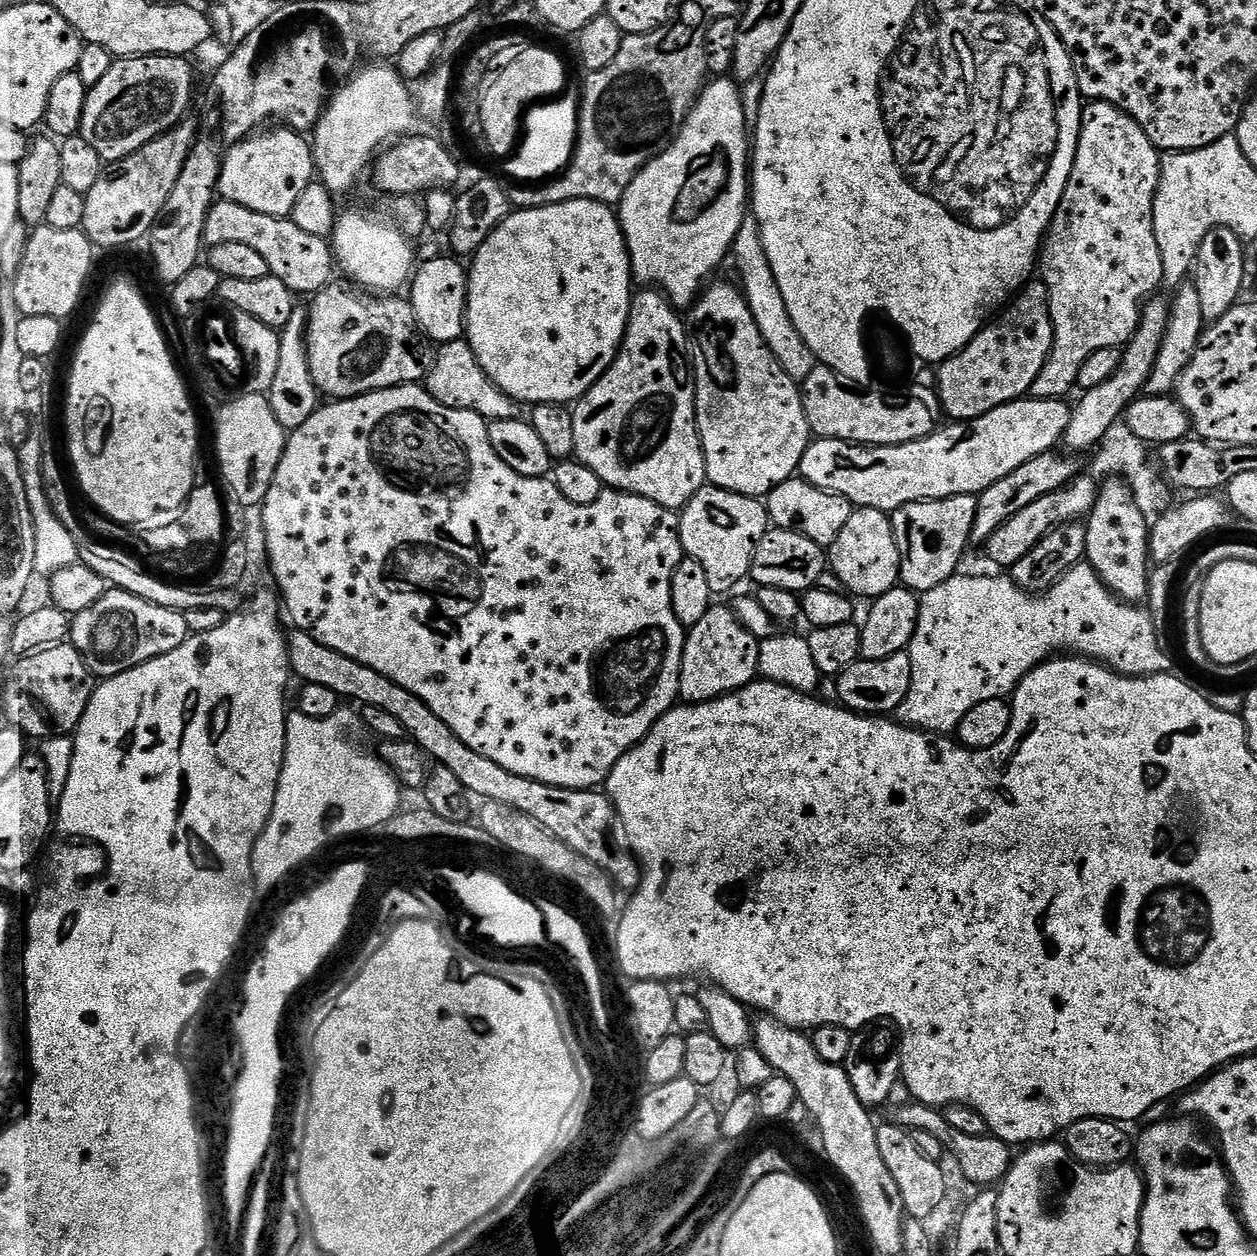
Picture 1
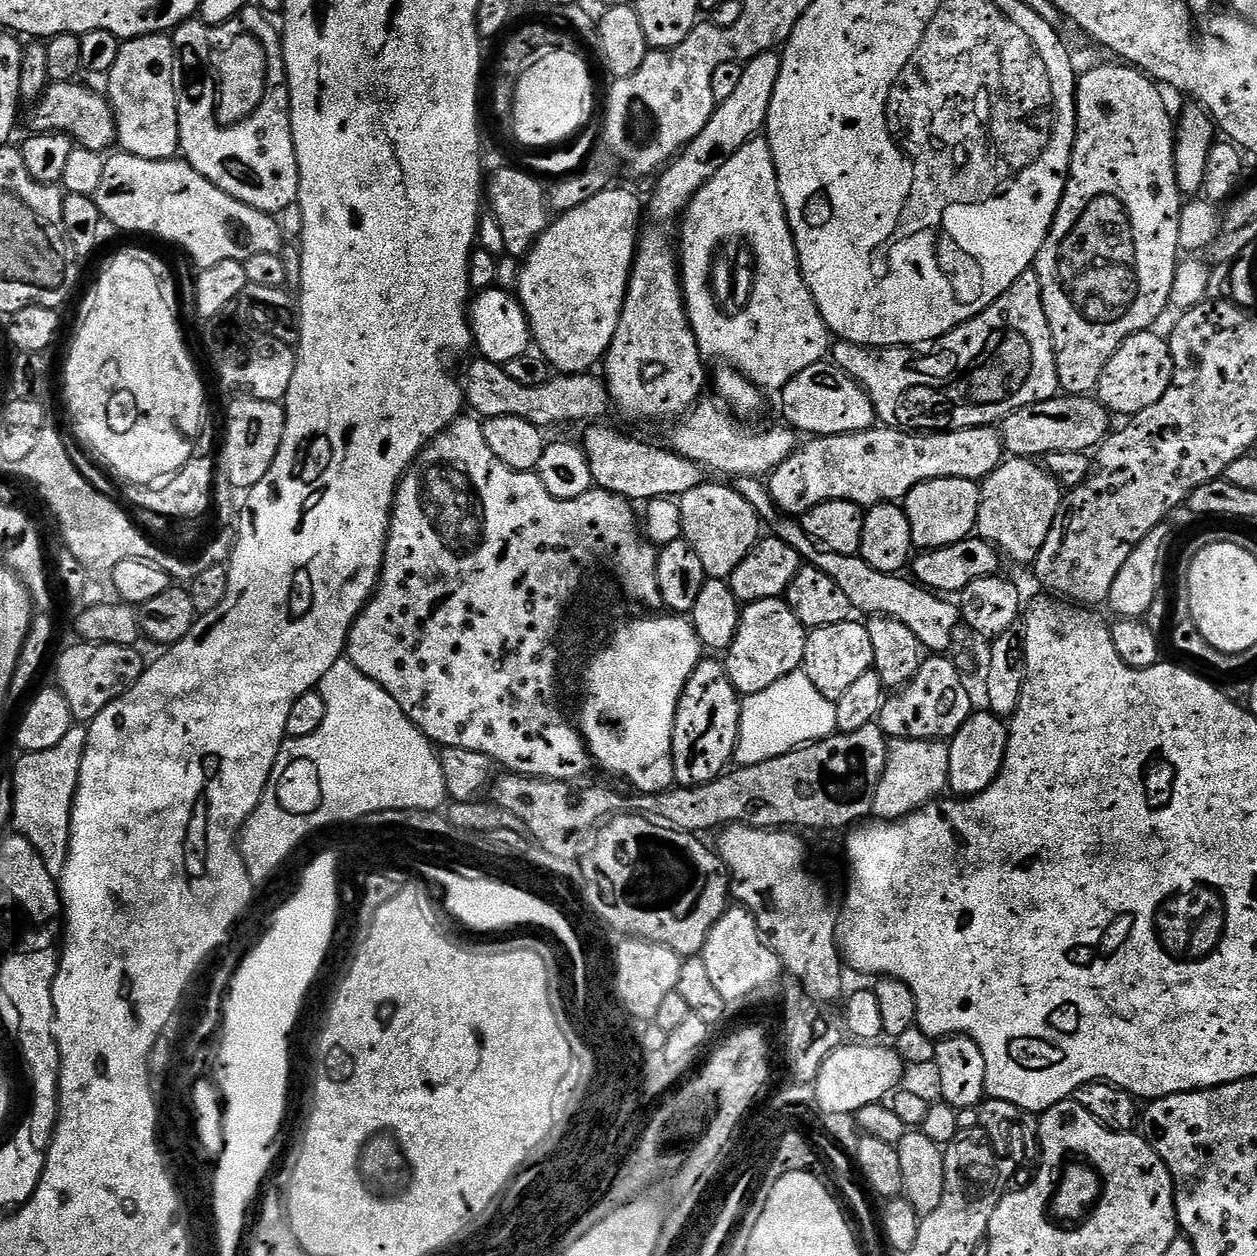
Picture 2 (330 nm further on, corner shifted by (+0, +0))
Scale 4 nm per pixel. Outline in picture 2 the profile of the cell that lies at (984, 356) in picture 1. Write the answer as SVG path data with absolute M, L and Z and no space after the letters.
M1035 270L1023 272L982 314L978 314L974 319L959 324L951 332L940 336L936 340L931 340L928 344L919 346L905 346L902 348L867 348L861 344L852 344L849 340L840 340L833 343L830 348L830 360L836 367L841 368L850 378L854 378L866 390L870 402L876 411L877 421L885 428L899 428L905 432L913 434L931 434L934 432L957 432L963 428L983 428L985 426L996 426L1003 422L1014 410L1022 410L1022 406L1030 406L1034 402L1046 402L1053 400L1061 391L1058 370L1056 369L1056 351L1052 345L1052 335L1050 334L1050 322L1046 322L1046 310L1042 306L1042 286L1040 276Z

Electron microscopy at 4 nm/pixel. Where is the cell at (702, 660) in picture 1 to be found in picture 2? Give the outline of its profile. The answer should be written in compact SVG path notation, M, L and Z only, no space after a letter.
M701 659L682 690L672 731L672 761L679 787L709 784L724 775L733 763L740 733L741 703L742 697L730 682L727 667L721 661L719 664L716 660Z

